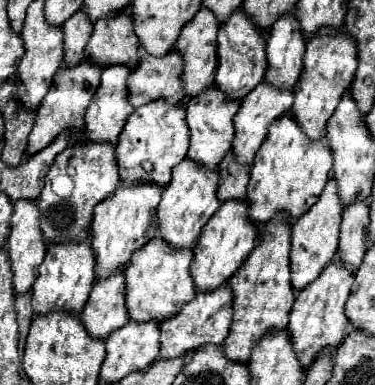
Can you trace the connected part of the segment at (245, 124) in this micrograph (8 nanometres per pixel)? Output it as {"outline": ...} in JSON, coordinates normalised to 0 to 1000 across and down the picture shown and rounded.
{"outline":[[[696,210],[675,236],[664,236],[664,247],[653,247],[643,257],[643,283],[627,299],[621,319],[627,319],[627,361],[621,361],[621,392],[632,403],[632,413],[643,413],[643,423],[675,423],[675,408],[685,397],[685,382],[701,371],[707,351],[712,351],[712,330],[728,309],[739,309],[749,294],[771,288],[776,273],[787,262],[787,242],[781,231],[728,231],[712,210]]]}

